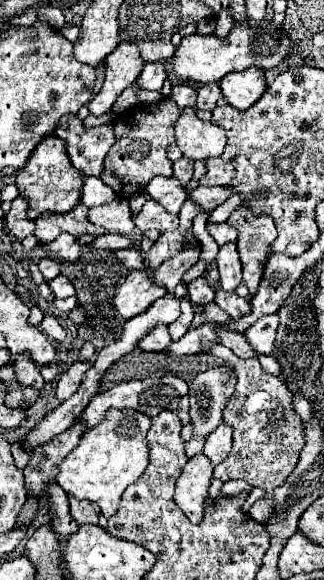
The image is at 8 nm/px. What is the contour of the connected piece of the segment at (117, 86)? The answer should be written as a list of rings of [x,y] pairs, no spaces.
[[[122,41],[106,59],[106,79],[100,89],[100,93],[88,103],[88,109],[92,115],[104,115],[112,109],[116,97],[130,87],[138,75],[142,73],[144,59],[140,57],[138,47],[134,43]]]

